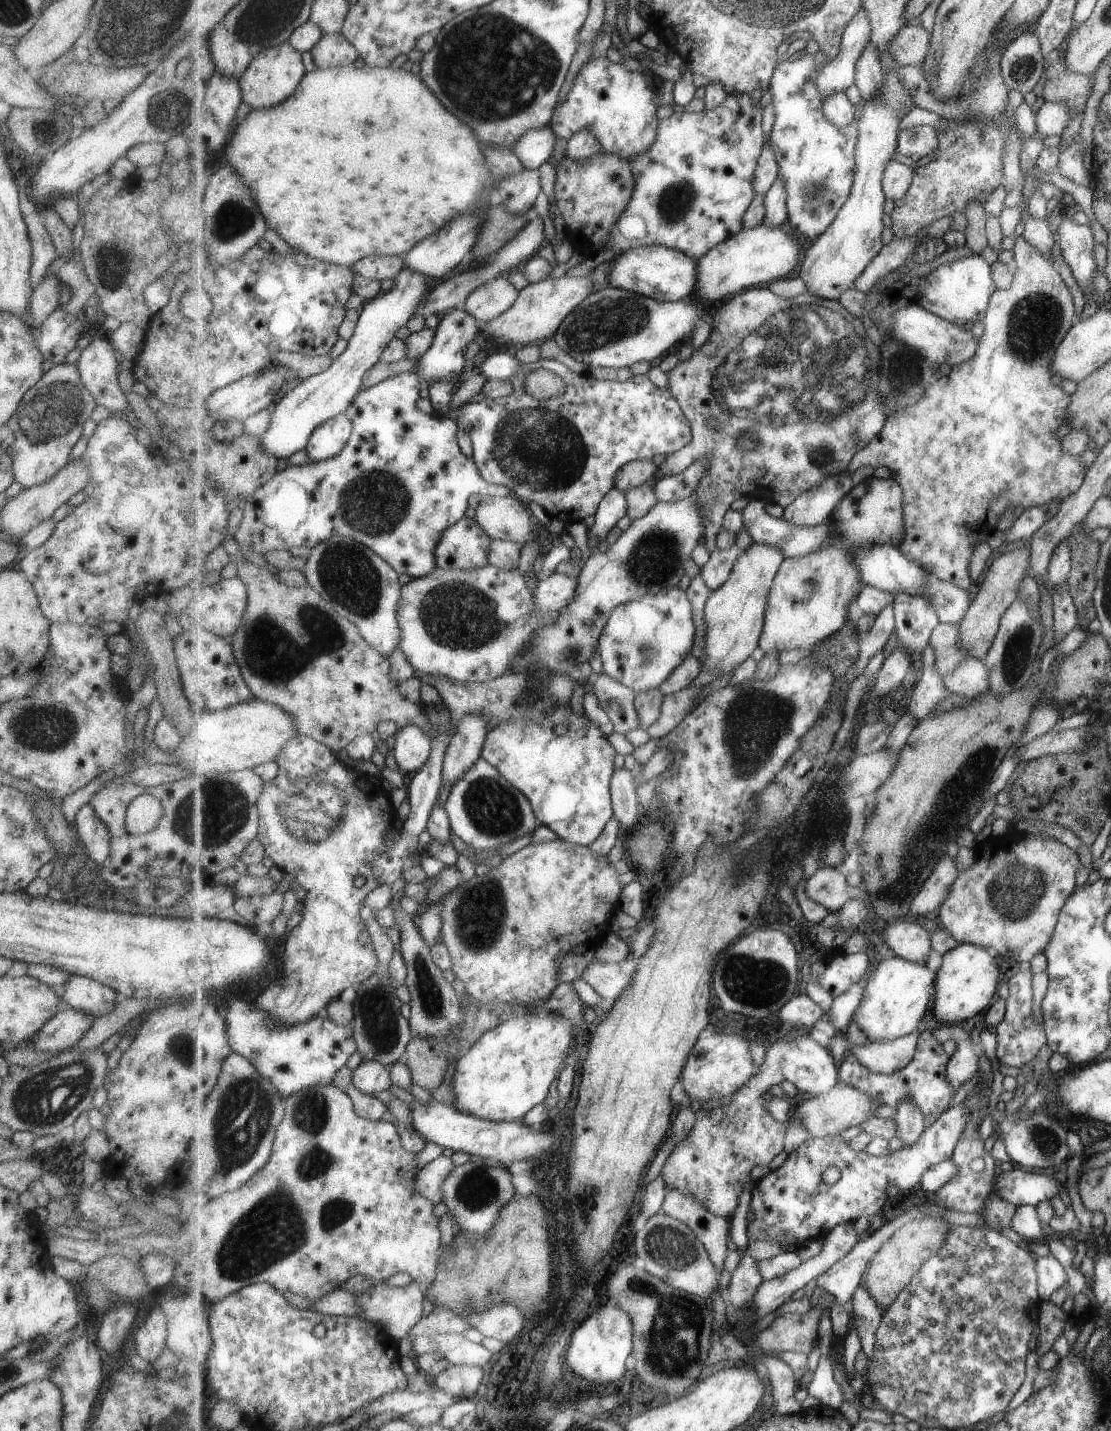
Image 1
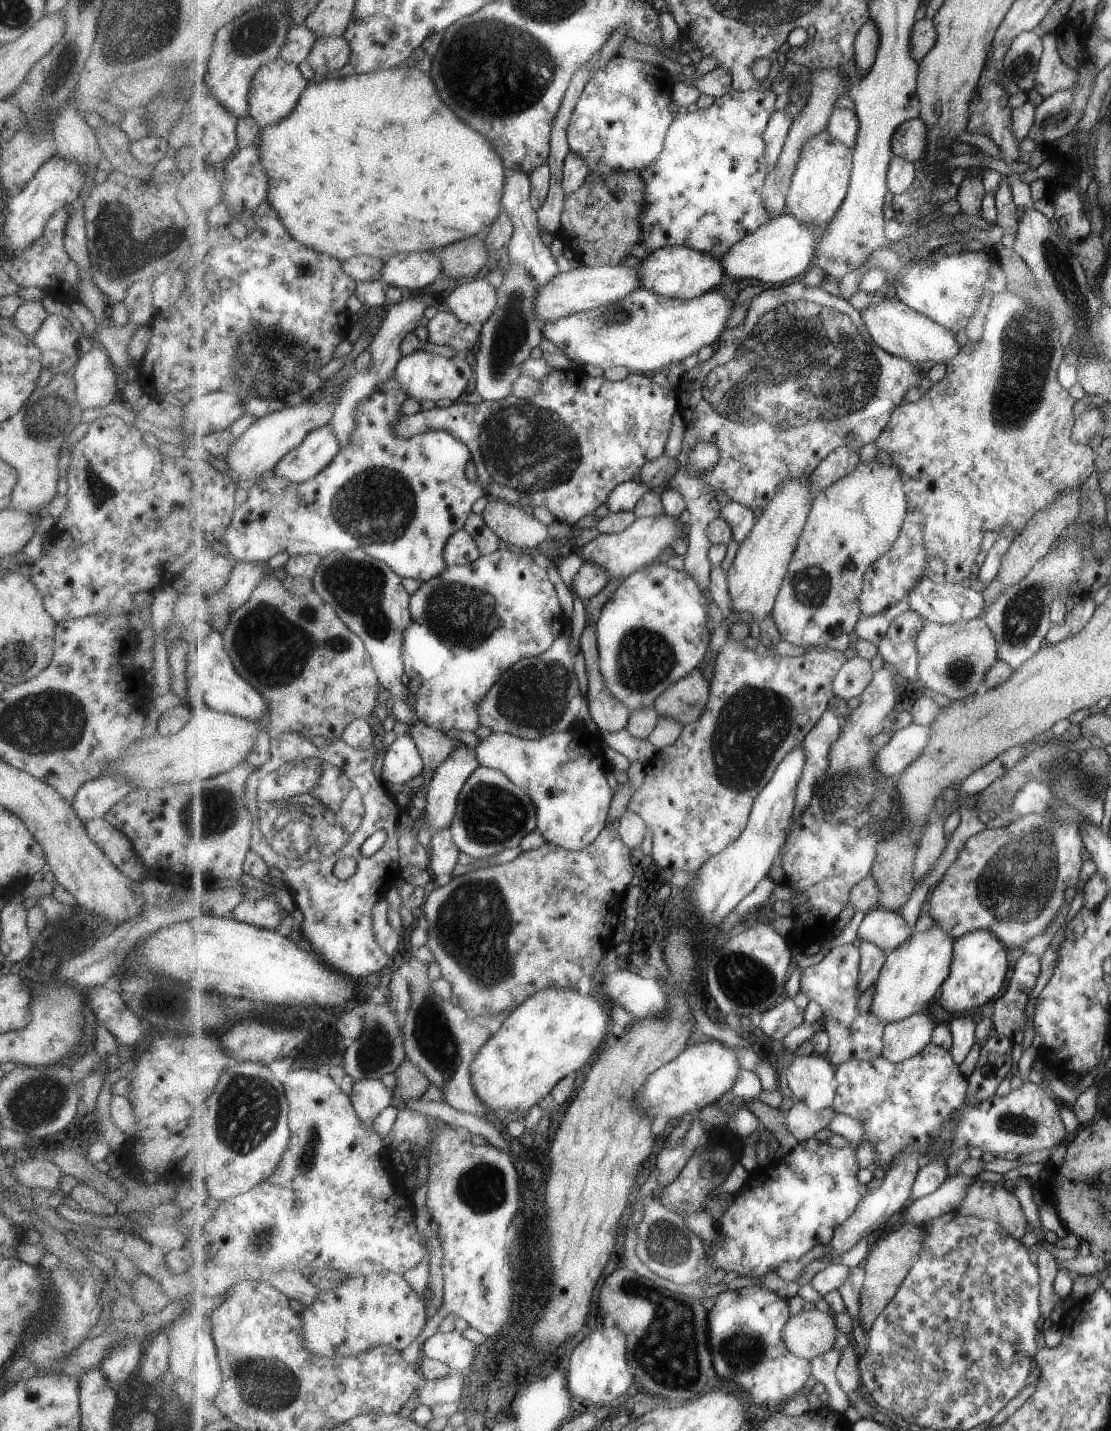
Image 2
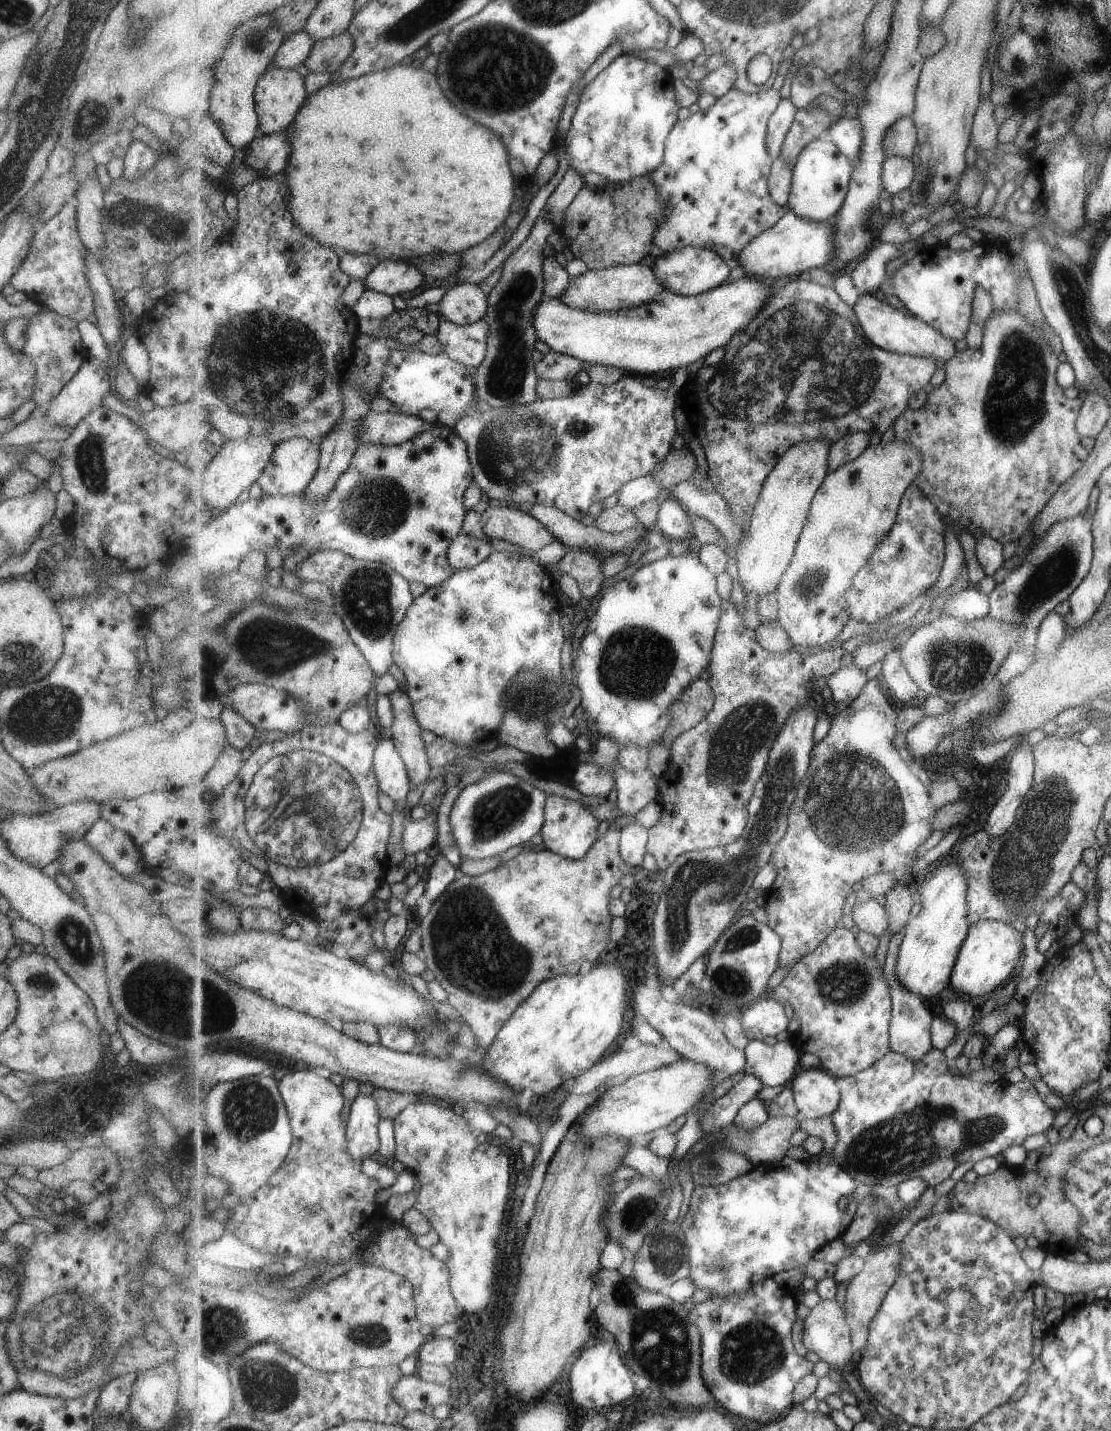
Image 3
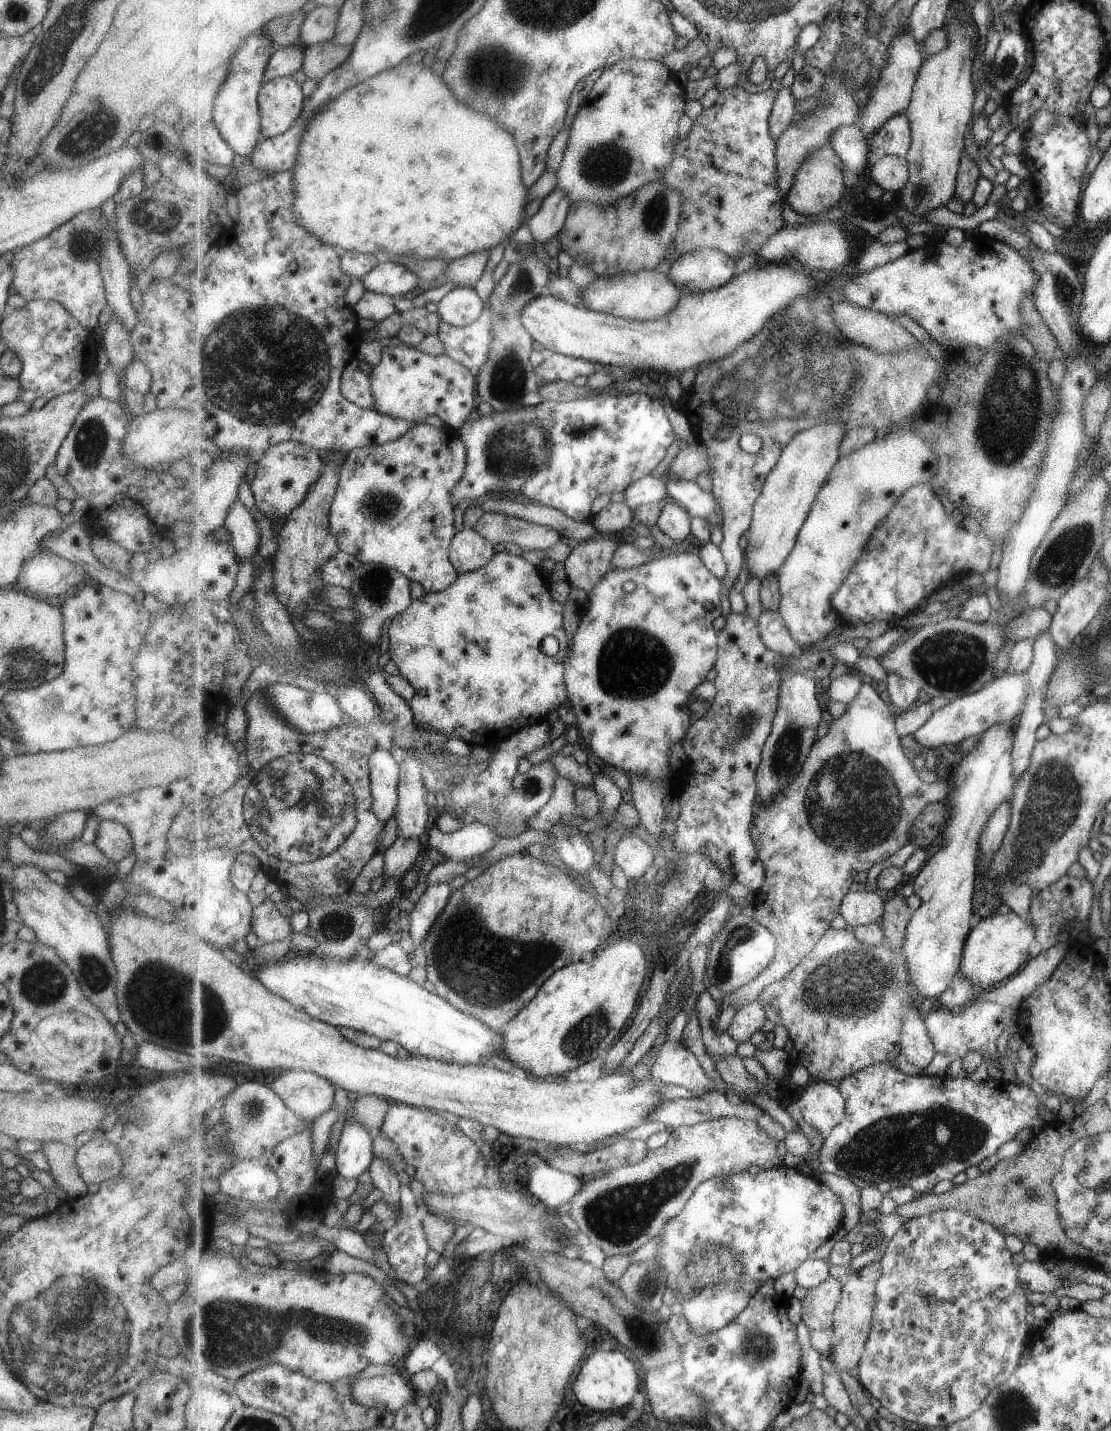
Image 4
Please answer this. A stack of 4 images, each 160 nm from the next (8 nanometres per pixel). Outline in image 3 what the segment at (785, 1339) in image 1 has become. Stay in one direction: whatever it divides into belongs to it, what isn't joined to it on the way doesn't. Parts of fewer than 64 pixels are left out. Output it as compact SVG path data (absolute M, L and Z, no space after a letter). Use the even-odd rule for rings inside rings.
M822 1299L803 1322L805 1348L844 1372L854 1353L845 1308L837 1300Z

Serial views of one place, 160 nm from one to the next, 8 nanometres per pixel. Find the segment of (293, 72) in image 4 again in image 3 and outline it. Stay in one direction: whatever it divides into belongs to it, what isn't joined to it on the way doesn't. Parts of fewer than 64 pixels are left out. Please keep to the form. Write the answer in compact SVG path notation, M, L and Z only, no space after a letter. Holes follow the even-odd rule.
M305 30L290 34L277 51L274 64L284 69L297 68L309 58L316 40Z

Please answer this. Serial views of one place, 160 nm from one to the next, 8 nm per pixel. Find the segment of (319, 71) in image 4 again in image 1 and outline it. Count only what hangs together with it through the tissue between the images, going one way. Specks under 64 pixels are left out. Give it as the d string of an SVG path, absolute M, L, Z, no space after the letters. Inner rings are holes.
M324 34L311 51L318 68L350 66L360 58L360 52L342 34Z

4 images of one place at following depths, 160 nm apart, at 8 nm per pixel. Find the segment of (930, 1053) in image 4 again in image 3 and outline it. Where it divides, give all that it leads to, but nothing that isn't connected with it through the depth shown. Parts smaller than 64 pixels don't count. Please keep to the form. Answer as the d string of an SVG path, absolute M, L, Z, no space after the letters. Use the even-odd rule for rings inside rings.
M899 931L890 936L887 958L884 964L884 972L890 984L892 997L892 1025L890 1028L890 1041L892 1050L899 1054L905 1054L906 1057L912 1058L914 1061L920 1061L926 1057L934 1044L932 1043L932 1022L933 1014L927 1007L928 1003L919 995L912 993L908 988L901 984L900 978L897 978L896 966L900 953L900 946L905 938L906 931Z

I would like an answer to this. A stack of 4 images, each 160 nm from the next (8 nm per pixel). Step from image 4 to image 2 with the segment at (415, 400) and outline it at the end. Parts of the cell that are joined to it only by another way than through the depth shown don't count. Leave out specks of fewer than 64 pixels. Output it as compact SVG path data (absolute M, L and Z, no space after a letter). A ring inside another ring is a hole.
M419 350L403 356L394 374L402 389L408 394L409 399L415 399L420 403L423 402L423 398L427 398L427 400L451 400L452 404L469 386L473 372L475 371L473 371L469 362L465 362L464 356L447 358Z

